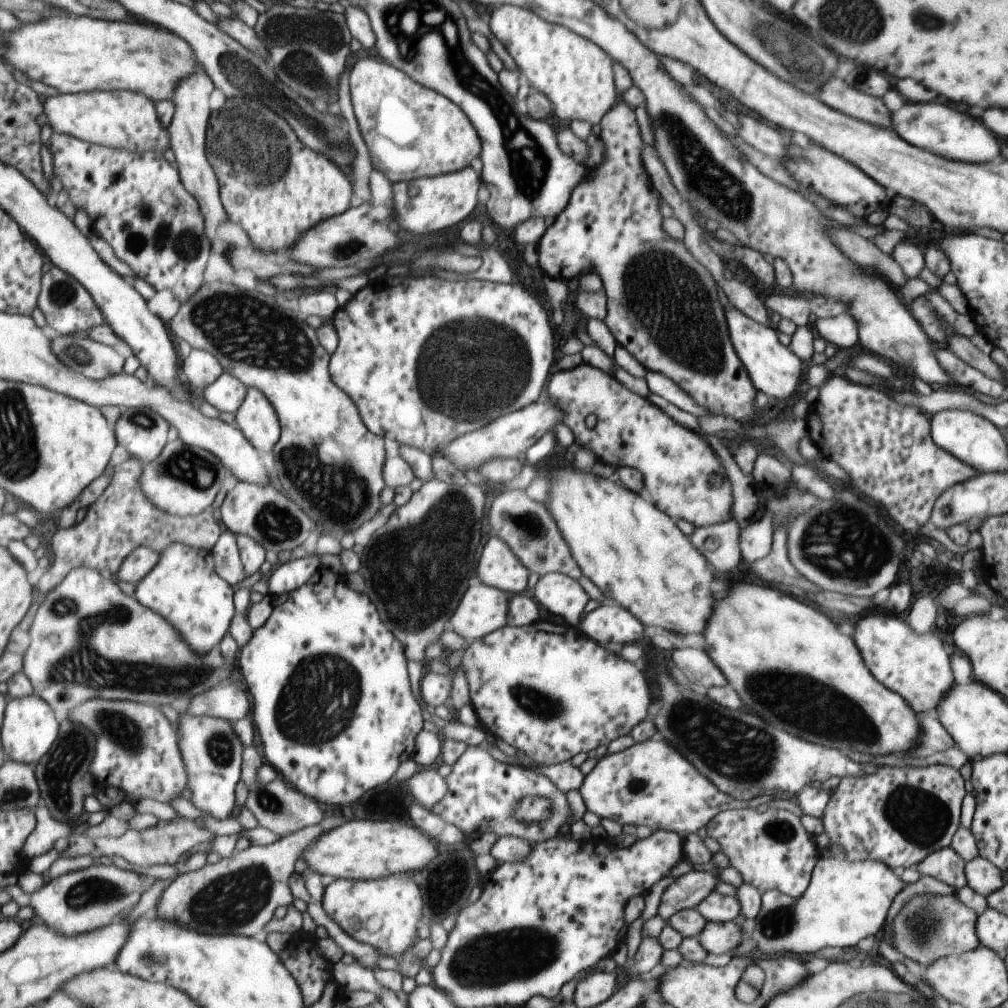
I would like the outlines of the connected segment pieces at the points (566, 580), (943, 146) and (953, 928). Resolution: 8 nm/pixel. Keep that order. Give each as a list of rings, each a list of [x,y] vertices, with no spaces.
[[[562,573],[542,575],[531,595],[555,620],[563,621],[577,630],[582,612],[590,600],[580,581]]]
[[[938,102],[906,104],[894,110],[892,128],[894,132],[898,132],[898,136],[906,136],[906,140],[918,144],[918,148],[926,148],[938,156],[946,156],[952,160],[986,162],[986,160],[994,160],[1000,152],[994,134],[986,126],[982,126],[978,120],[970,118],[968,114],[956,112],[950,106]]]
[[[956,894],[950,896],[914,896],[900,914],[892,920],[892,940],[895,948],[906,958],[920,964],[924,970],[936,960],[973,951],[981,945],[977,935],[977,919],[972,910],[960,902]]]

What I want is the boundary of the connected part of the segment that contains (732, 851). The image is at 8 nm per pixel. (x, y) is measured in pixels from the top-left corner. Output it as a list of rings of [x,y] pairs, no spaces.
[[[756,808],[730,809],[717,815],[707,826],[707,834],[720,844],[720,850],[729,858],[730,865],[742,876],[744,884],[750,884],[764,893],[769,890],[778,890],[788,896],[800,898],[804,895],[812,882],[813,868],[817,866],[818,848],[812,836],[808,836],[808,830],[800,824],[800,818],[789,811],[758,812]]]

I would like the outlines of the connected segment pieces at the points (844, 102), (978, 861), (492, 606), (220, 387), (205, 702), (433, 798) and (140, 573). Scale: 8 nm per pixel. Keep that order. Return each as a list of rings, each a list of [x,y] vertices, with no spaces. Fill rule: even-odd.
[[[830,78],[818,90],[818,98],[830,108],[846,113],[846,116],[858,118],[864,122],[872,122],[878,126],[890,126],[890,112],[880,97],[860,92],[848,86],[844,79]]]
[[[980,855],[965,863],[965,875],[967,886],[985,897],[990,896],[996,890],[1000,890],[1006,882],[1004,871],[996,868],[992,862],[988,862],[986,858],[982,858]]]
[[[470,586],[450,620],[452,631],[471,645],[491,632],[506,626],[508,596],[491,586]]]
[[[226,371],[218,382],[209,386],[205,398],[220,412],[237,413],[249,395],[249,386],[234,373]]]
[[[226,682],[194,699],[185,713],[238,722],[250,714],[250,698],[237,684]]]
[[[420,768],[406,784],[416,802],[429,810],[448,792],[445,778],[432,768]]]
[[[148,547],[137,548],[126,560],[116,577],[119,581],[126,580],[126,582],[139,585],[160,564],[160,560],[162,560],[161,552]]]

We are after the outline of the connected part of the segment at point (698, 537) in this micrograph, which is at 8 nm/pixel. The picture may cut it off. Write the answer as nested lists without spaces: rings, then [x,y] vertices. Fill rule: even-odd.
[[[736,519],[728,520],[708,528],[696,528],[690,540],[718,572],[726,574],[740,564],[740,531]]]

